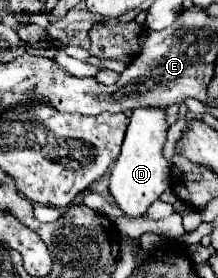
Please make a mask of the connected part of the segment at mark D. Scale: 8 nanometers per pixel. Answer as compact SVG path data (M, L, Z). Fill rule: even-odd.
M136 109L130 117L122 151L110 171L108 191L114 197L114 203L128 217L142 217L148 211L148 207L156 199L160 199L160 195L166 189L170 189L170 163L162 157L162 145L166 141L168 131L164 119L164 109Z

